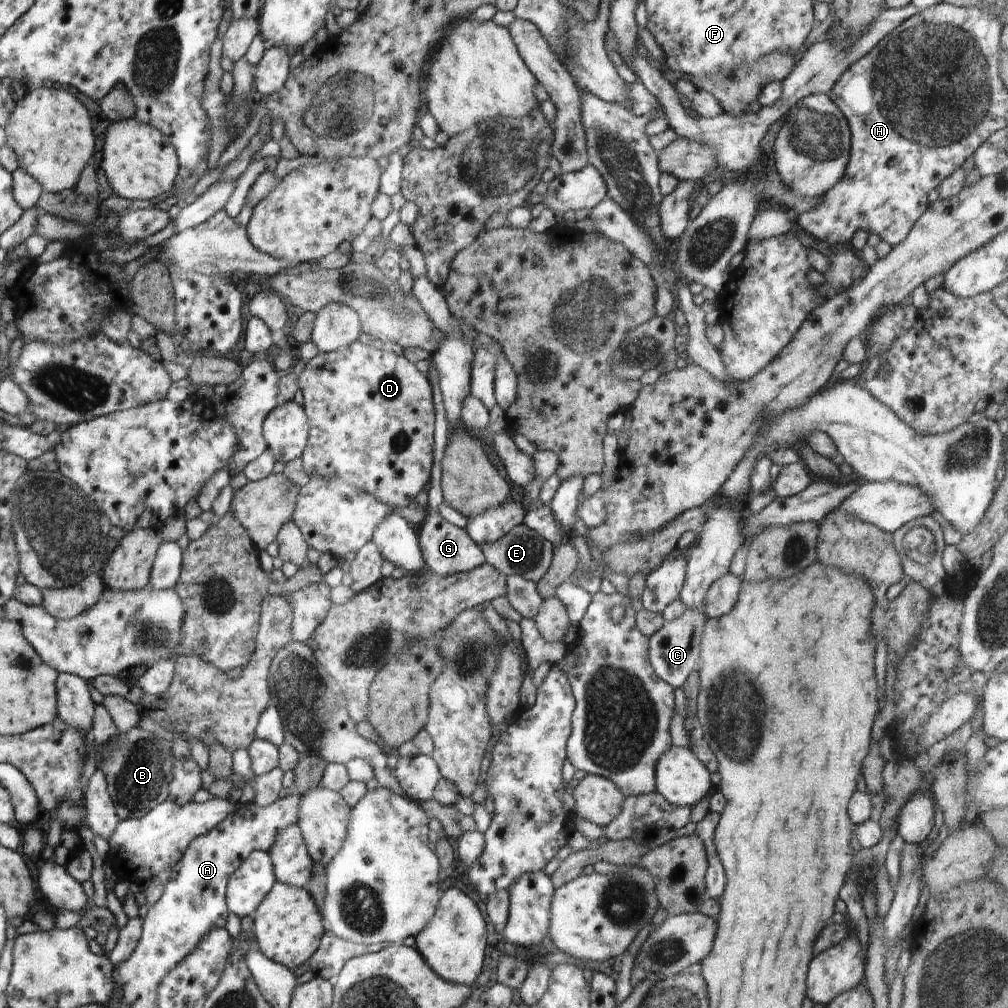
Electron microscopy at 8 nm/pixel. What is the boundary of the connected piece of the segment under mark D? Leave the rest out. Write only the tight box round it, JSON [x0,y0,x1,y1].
[297,340,435,511]

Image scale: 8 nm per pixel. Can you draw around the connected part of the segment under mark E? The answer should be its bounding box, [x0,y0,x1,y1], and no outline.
[481,522,554,582]

